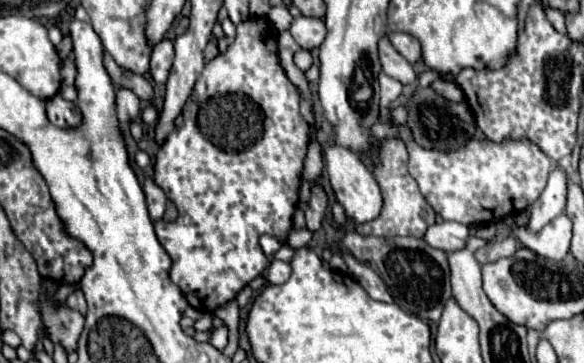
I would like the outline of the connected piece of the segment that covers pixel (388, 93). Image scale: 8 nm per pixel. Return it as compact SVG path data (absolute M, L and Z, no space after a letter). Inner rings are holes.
M385 73L379 75L379 85L381 85L381 89L379 89L379 93L381 93L381 105L383 105L383 109L387 109L401 95L403 85L399 81L387 77Z

